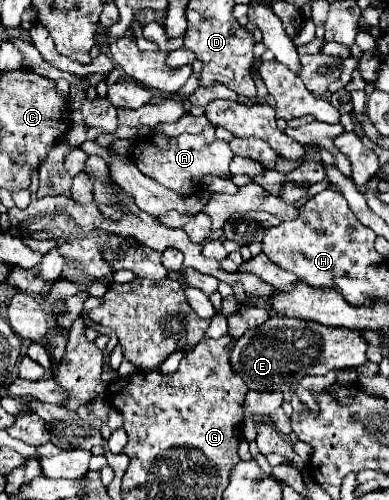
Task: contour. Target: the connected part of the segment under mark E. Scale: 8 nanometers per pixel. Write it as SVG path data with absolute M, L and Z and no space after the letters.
M272 315L266 323L246 331L232 343L230 365L252 391L286 391L294 379L300 381L306 375L326 375L334 369L364 365L366 349L368 345L358 331Z

